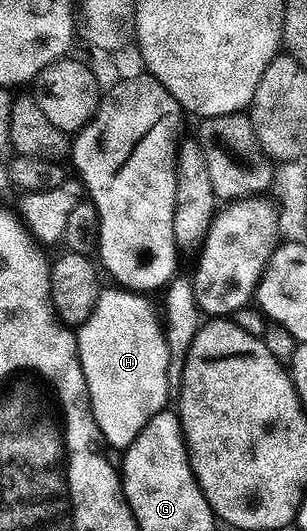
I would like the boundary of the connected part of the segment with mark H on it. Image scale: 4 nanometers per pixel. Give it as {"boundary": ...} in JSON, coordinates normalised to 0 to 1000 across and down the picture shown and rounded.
{"boundary":[[[384,537],[358,539],[326,546],[303,589],[251,618],[244,640],[326,821],[352,844],[407,846],[440,829],[446,815],[472,808],[479,795],[547,765],[541,727],[554,665],[541,650],[534,610],[515,591],[505,595],[505,578],[479,565],[489,561],[446,548],[404,546]]]}

